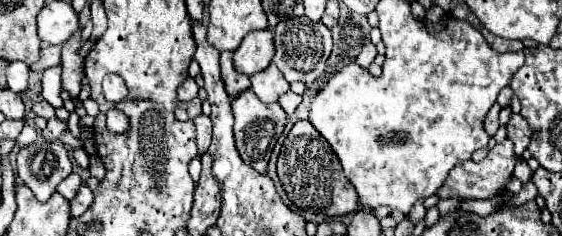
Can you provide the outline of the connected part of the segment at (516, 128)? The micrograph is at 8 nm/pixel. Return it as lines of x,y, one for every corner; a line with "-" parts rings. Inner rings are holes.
510,115
510,121
506,125
506,131
508,131
508,139
514,143
514,155
520,157
526,147
530,145
530,137
532,137
532,131
526,123
526,119
522,115

